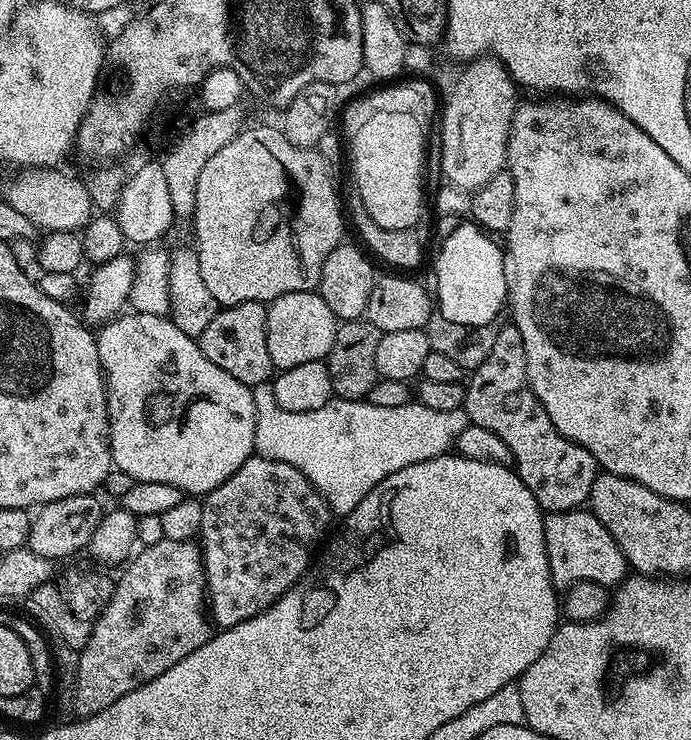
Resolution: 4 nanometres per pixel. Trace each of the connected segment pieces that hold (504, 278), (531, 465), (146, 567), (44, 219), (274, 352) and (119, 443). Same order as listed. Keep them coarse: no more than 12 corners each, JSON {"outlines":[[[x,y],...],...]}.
{"outlines":[[[479,225],[441,239],[431,320],[460,332],[495,321],[503,249]],[[515,324],[466,380],[545,513],[587,505],[598,465],[528,387]],[[199,543],[141,547],[78,652],[80,718],[214,632]],[[24,170],[5,192],[41,233],[80,232],[94,215],[82,179]],[[319,291],[267,309],[273,369],[327,361],[338,321]],[[168,316],[99,329],[117,473],[200,498],[254,455],[252,388]]]}

